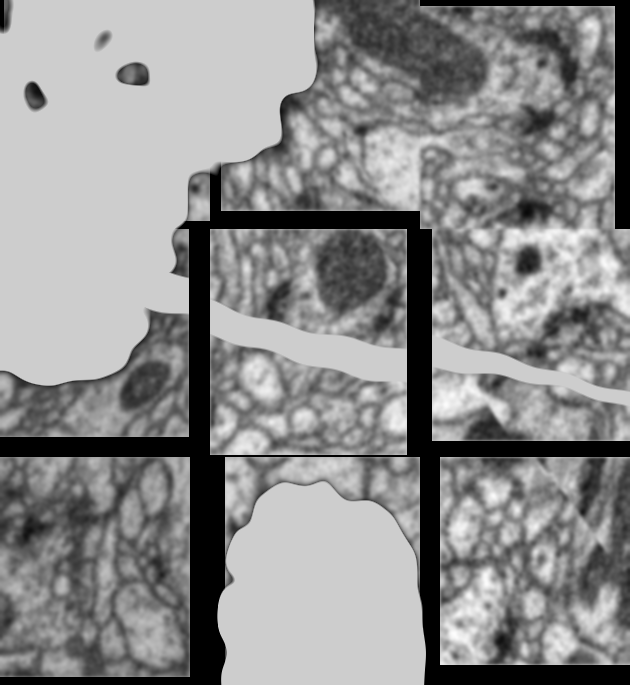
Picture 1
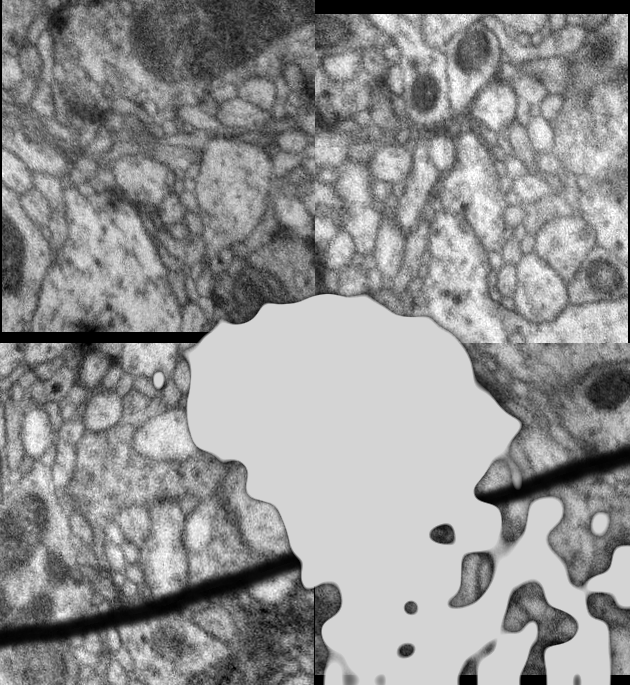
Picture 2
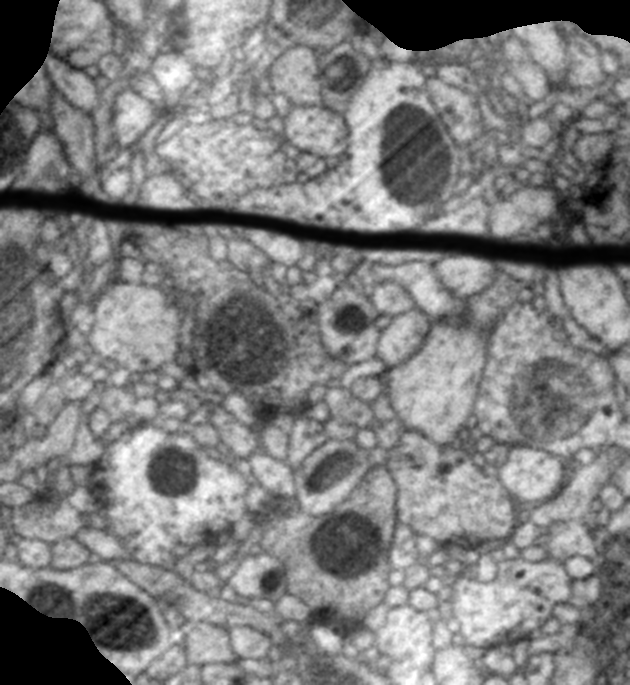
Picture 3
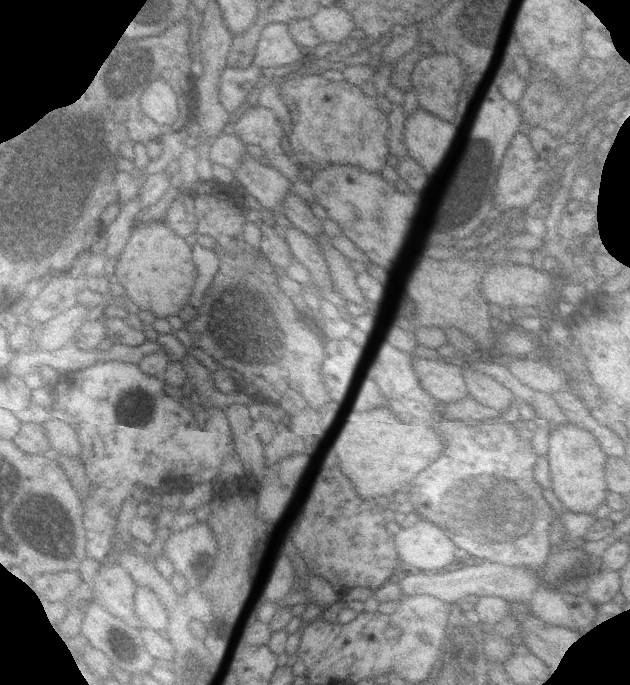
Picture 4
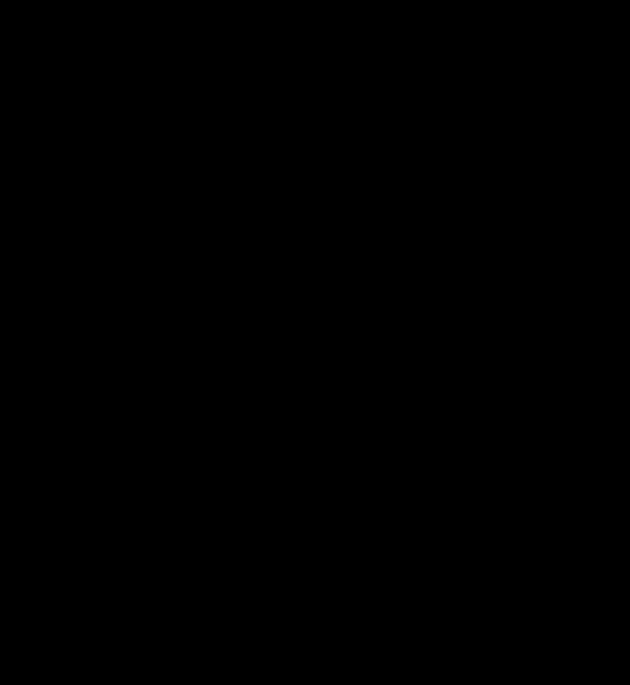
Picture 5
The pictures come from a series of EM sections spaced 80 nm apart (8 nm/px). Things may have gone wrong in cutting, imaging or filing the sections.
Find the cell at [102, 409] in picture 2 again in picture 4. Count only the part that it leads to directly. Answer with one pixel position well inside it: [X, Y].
[193, 553]

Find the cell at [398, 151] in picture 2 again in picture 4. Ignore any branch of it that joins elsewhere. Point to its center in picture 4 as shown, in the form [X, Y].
[227, 150]

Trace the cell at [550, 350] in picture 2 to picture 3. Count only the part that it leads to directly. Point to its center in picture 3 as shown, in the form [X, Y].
[400, 165]

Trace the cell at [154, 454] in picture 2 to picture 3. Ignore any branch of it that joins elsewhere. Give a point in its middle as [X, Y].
[322, 483]

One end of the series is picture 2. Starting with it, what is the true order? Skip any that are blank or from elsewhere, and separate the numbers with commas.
2, 1, 4, 3

